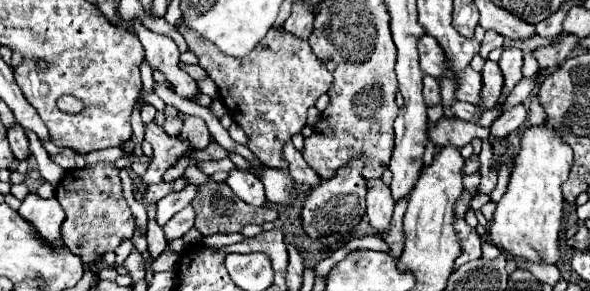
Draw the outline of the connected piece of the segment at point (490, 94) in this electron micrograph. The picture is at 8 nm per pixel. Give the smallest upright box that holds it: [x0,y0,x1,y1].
[479,60,503,110]

